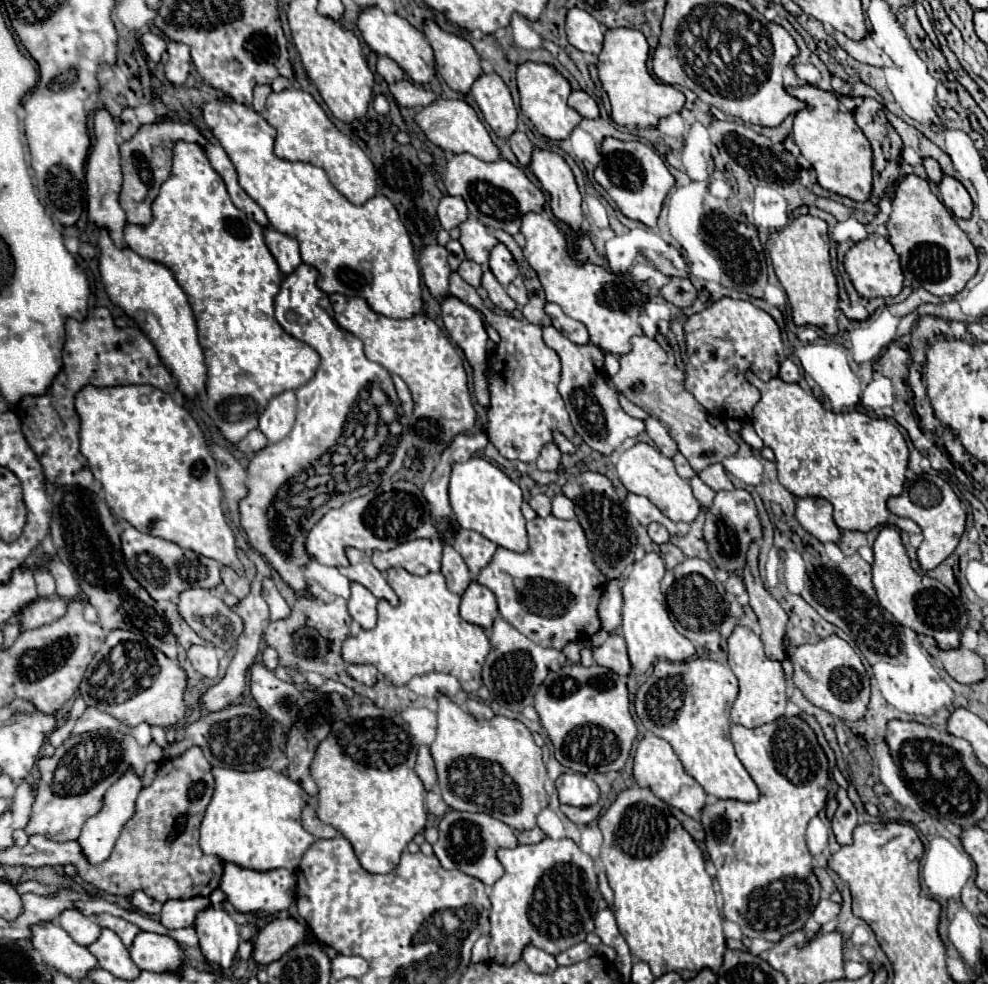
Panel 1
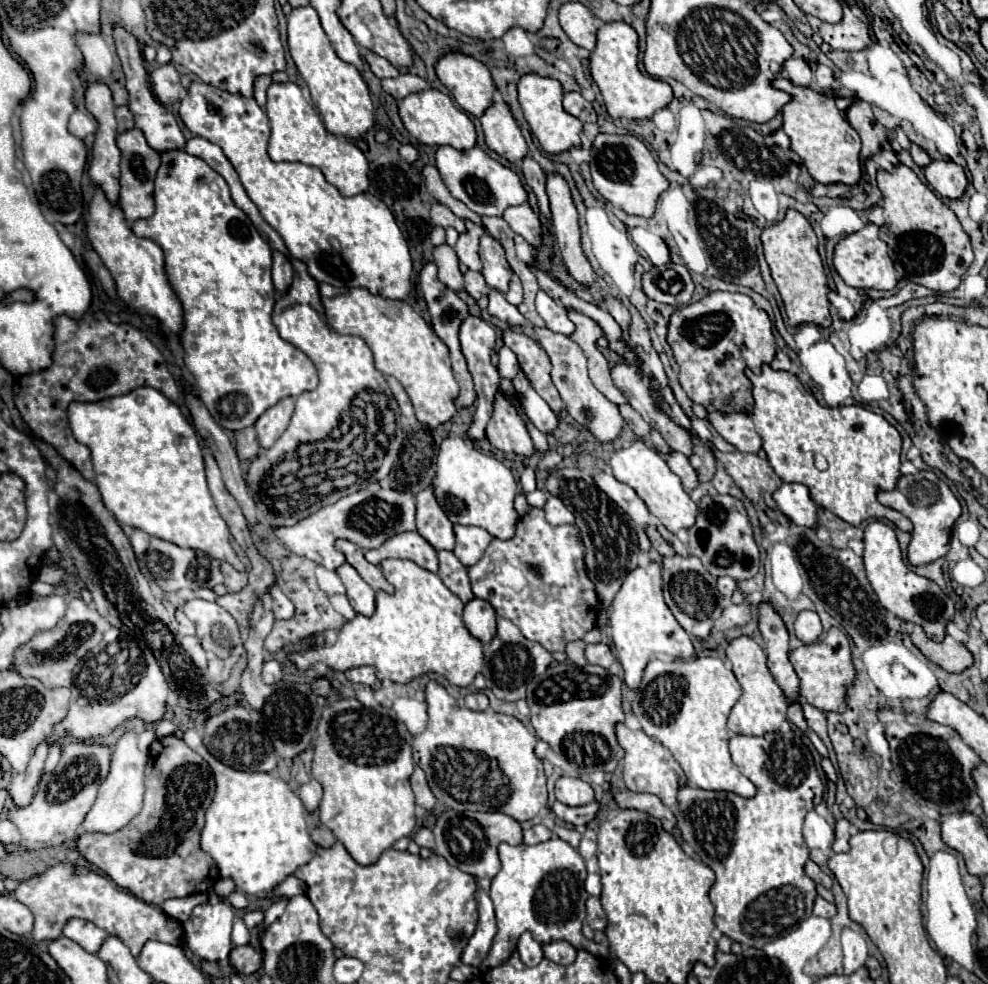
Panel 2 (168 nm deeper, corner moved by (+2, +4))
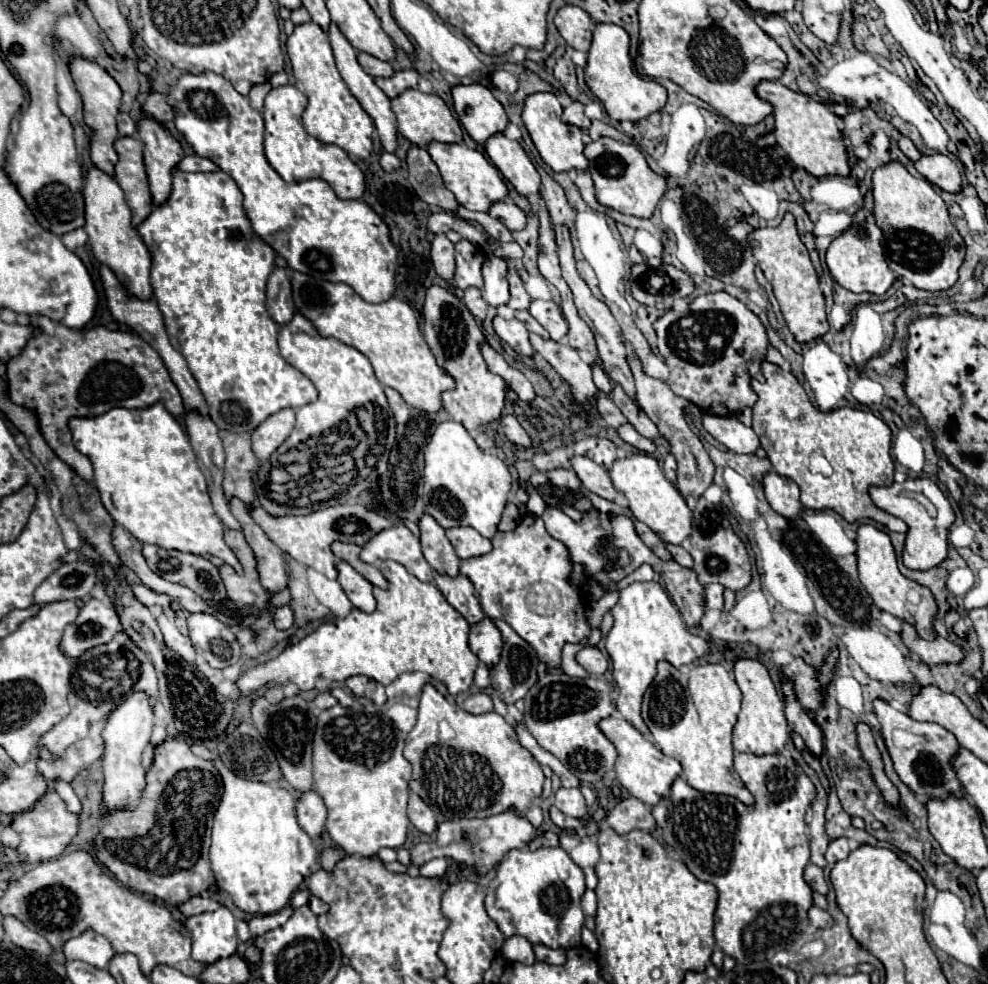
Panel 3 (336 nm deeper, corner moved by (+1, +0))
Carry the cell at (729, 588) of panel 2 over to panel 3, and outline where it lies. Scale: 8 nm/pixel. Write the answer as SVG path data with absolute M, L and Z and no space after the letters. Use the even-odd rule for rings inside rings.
M719 583L705 585L705 607L723 609L723 587Z

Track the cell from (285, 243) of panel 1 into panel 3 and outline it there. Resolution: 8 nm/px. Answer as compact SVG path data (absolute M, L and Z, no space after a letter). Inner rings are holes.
M277 267L267 281L267 313L277 325L287 325L293 319L293 299L287 269Z

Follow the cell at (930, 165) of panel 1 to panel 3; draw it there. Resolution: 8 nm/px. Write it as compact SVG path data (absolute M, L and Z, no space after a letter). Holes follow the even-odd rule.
M901 137L901 139L897 141L897 145L899 145L899 149L901 149L911 161L917 161L917 159L921 157L921 153L917 151L917 147L913 145L913 141L911 141L909 137Z

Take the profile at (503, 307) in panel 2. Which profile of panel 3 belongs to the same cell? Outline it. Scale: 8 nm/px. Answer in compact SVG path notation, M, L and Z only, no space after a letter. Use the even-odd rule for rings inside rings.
M495 317L495 321L493 321L493 329L495 329L495 333L515 351L515 353L519 353L519 355L523 355L523 357L533 357L533 347L531 347L531 343L529 343L529 333L527 333L527 329L525 329L525 325L523 323L519 323L517 319L501 319L501 317Z

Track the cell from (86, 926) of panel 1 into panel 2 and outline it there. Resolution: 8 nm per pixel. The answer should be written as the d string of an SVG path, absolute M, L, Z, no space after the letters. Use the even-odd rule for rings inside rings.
M70 919L64 925L64 937L76 941L88 953L96 953L104 943L104 939L108 937L108 933L96 927L94 923L88 923L86 919Z

